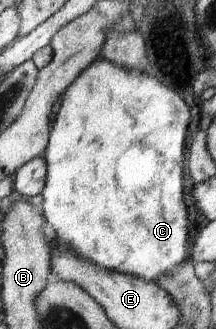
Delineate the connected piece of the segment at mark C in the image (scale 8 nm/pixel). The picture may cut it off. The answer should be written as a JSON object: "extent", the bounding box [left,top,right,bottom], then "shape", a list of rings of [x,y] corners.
{"extent":[39,57,192,283],"shape":[[[102,57],[95,59],[87,69],[78,75],[78,78],[65,90],[60,101],[61,108],[59,108],[57,118],[52,118],[54,121],[53,130],[50,131],[48,144],[43,154],[46,163],[46,182],[42,192],[43,204],[39,210],[45,221],[53,226],[56,237],[62,241],[71,255],[80,260],[88,261],[95,267],[110,271],[110,274],[120,273],[156,283],[162,275],[175,273],[186,261],[190,260],[192,240],[189,230],[187,230],[189,212],[187,212],[185,194],[183,194],[183,150],[186,146],[188,126],[192,119],[189,106],[179,94],[169,90],[151,72],[139,73],[124,70]]]}

